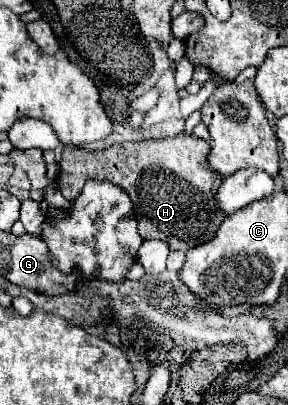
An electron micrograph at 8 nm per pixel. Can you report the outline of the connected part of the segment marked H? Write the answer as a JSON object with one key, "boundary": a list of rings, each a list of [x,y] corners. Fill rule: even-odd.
{"boundary":[[[178,135],[172,139],[156,139],[156,141],[142,141],[142,143],[120,143],[102,151],[88,151],[82,147],[64,147],[62,159],[58,163],[60,173],[56,179],[56,189],[64,195],[66,201],[74,201],[80,195],[86,181],[90,179],[112,181],[114,185],[124,189],[128,197],[132,199],[132,209],[134,209],[134,217],[138,221],[142,239],[160,239],[168,243],[170,249],[188,251],[196,245],[210,241],[218,225],[226,217],[226,213],[216,203],[216,189],[222,185],[222,177],[210,169],[208,153],[210,153],[210,143],[194,135]]]}

